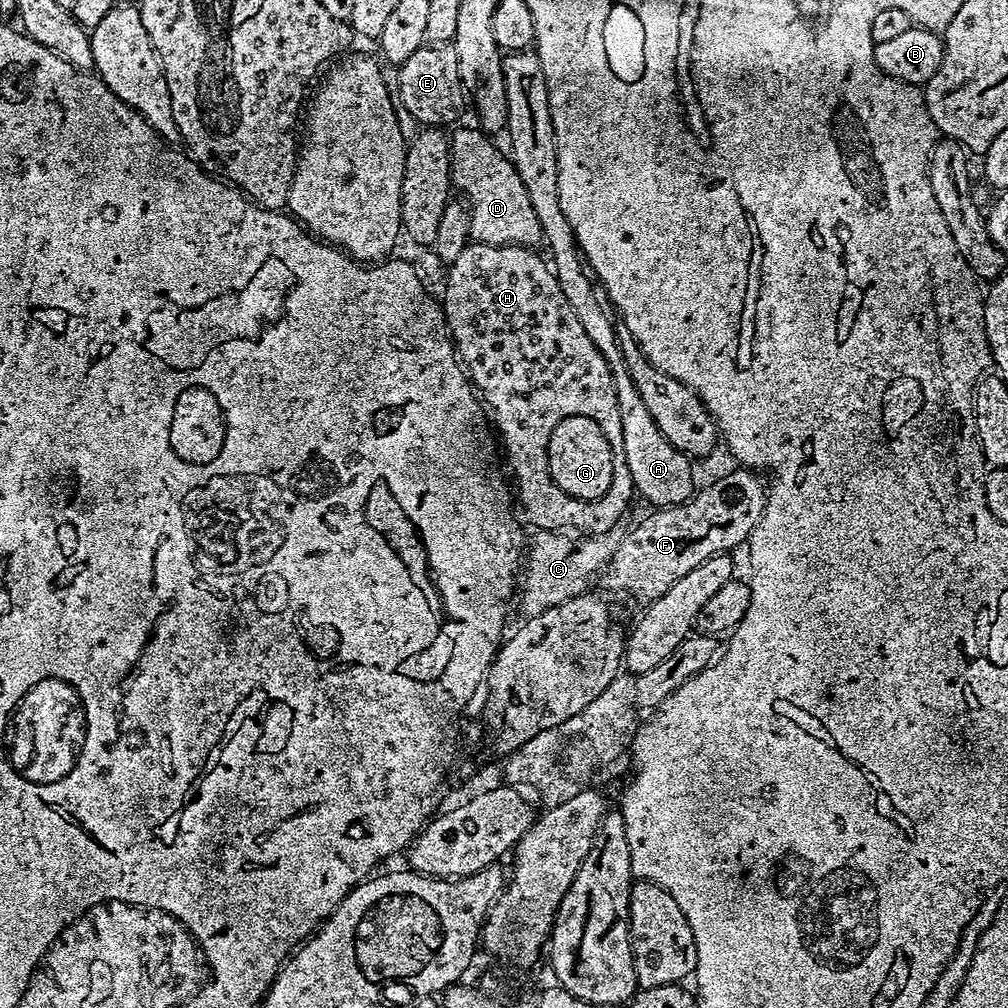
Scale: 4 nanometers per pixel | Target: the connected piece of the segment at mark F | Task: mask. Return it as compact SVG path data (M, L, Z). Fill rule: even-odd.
M740 466L735 469L737 472L732 472L729 476L724 476L721 480L713 482L709 488L704 488L695 493L692 499L686 501L684 504L676 504L673 508L662 508L659 510L652 510L652 513L641 522L637 528L632 528L620 540L620 545L612 552L612 561L606 564L606 572L608 568L608 584L616 592L625 592L628 596L633 596L636 600L641 600L641 605L647 606L653 600L662 598L662 594L666 594L666 590L670 590L670 586L674 586L674 582L678 582L678 578L683 578L686 574L690 574L690 570L694 570L694 566L702 566L702 562L706 562L712 556L722 556L731 553L731 548L747 545L748 536L754 530L754 526L758 526L758 522L762 518L762 510L764 509L764 501L766 499L766 484L755 471L749 470L747 467Z

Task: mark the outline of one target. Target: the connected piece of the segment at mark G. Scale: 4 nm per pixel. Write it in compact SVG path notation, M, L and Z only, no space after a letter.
M583 417L564 418L551 431L547 446L548 472L552 483L568 496L579 500L594 501L610 488L613 467L606 438L593 419Z

